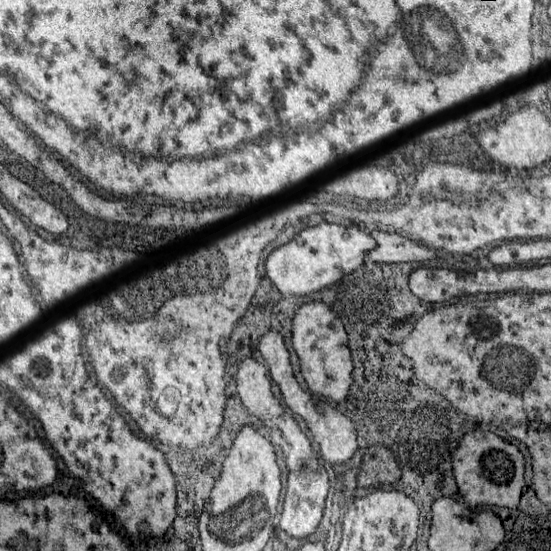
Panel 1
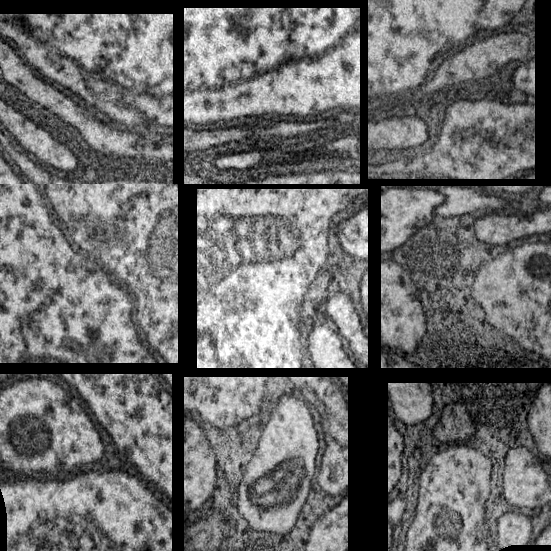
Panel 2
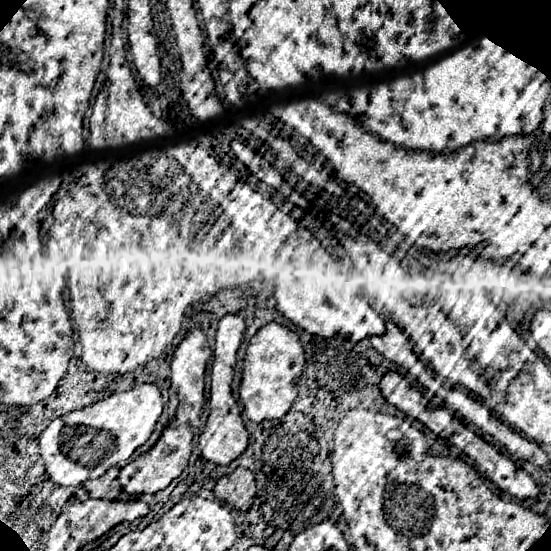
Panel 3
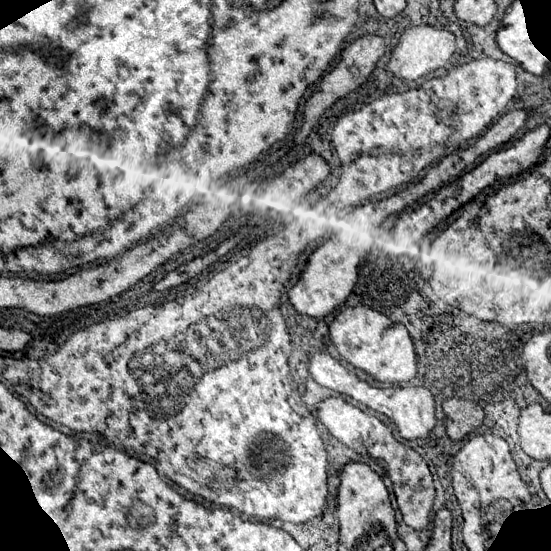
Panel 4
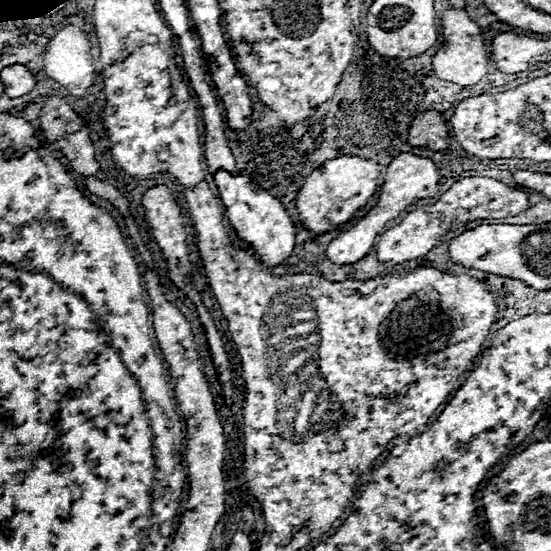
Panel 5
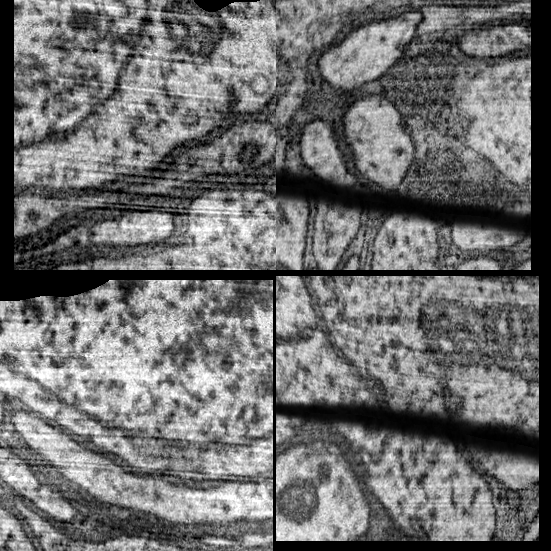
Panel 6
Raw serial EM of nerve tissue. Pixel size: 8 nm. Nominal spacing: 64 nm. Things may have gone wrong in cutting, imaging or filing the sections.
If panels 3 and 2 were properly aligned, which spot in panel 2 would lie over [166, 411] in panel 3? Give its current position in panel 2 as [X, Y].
[314, 415]

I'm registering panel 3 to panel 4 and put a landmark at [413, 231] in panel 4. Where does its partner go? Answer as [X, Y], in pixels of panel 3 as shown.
[399, 396]

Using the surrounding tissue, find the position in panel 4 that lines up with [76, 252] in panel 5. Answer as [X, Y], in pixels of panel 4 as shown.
[240, 102]

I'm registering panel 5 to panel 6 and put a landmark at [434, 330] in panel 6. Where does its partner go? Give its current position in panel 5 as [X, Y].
[300, 425]

